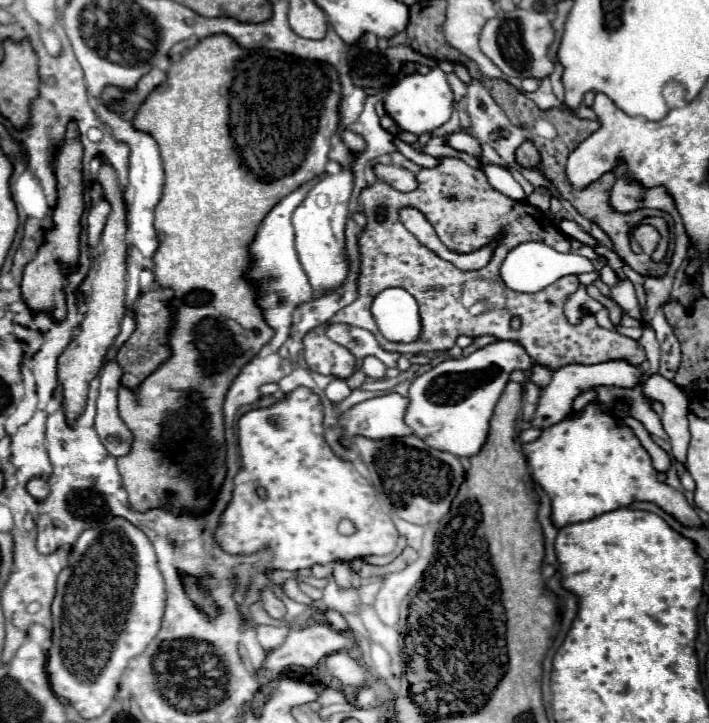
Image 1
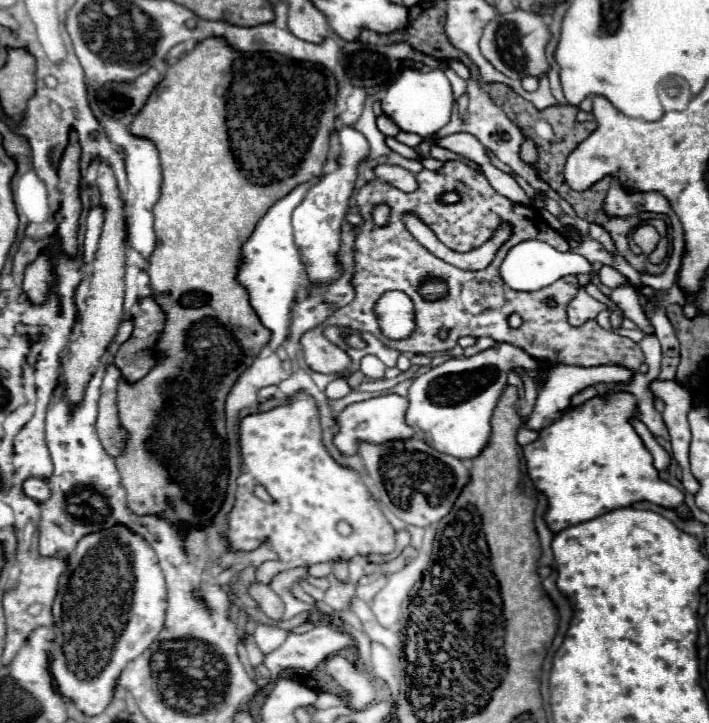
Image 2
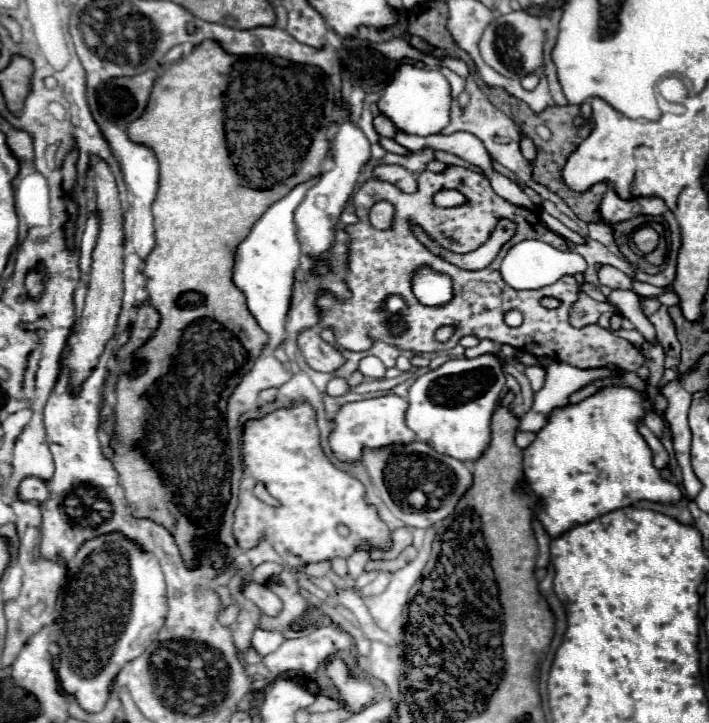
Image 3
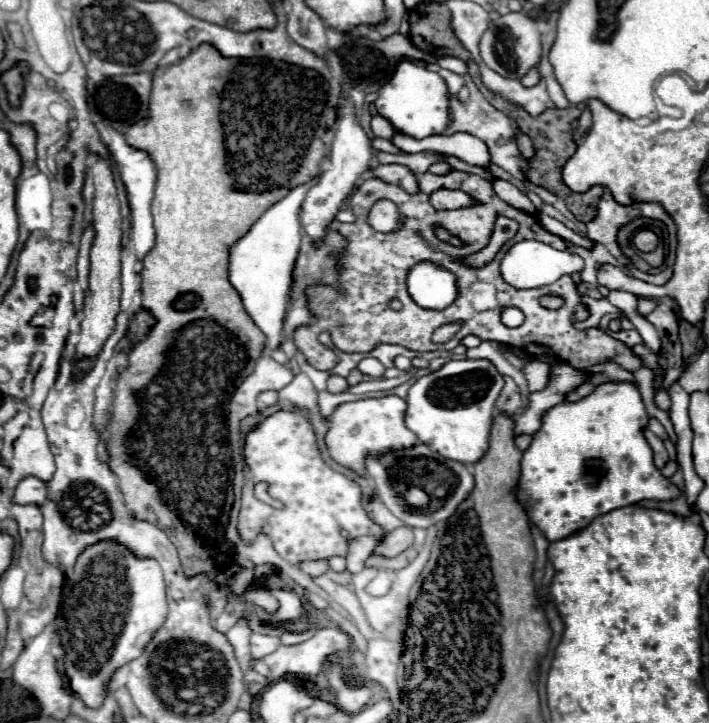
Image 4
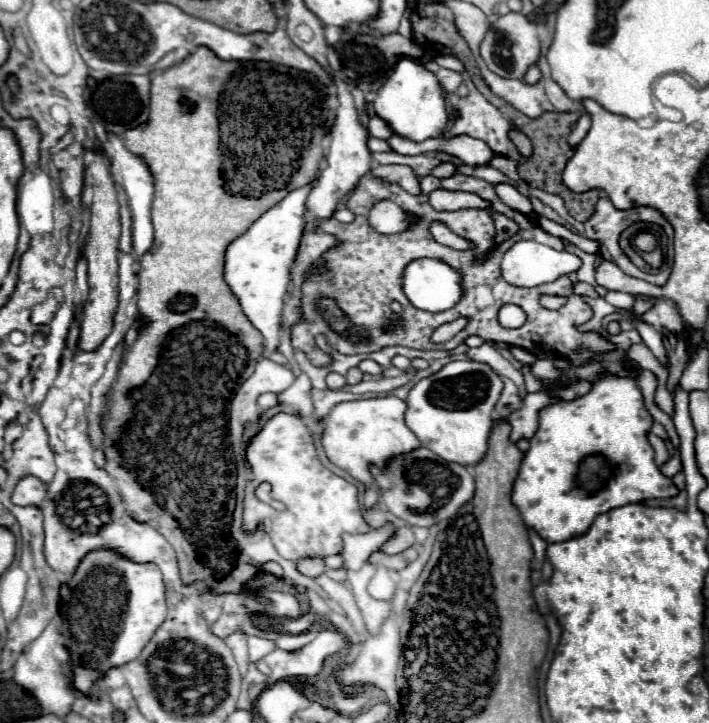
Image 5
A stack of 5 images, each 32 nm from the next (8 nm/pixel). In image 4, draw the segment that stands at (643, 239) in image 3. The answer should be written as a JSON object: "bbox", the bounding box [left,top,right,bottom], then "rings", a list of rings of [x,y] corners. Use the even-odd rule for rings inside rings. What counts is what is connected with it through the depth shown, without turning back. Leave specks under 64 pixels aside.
{"bbox":[632,230,658,252],"rings":[[[640,230],[640,232],[636,232],[636,236],[634,236],[632,242],[634,242],[634,246],[638,250],[650,252],[650,246],[656,246],[658,244],[658,238],[656,238],[656,234],[652,230]]]}

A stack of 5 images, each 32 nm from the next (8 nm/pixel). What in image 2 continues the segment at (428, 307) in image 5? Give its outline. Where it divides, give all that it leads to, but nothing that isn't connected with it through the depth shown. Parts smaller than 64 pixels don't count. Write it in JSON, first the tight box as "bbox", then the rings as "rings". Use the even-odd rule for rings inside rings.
{"bbox":[418,278,448,302],"rings":[[[430,278],[430,280],[426,280],[424,284],[420,284],[418,292],[420,292],[422,300],[436,302],[436,300],[442,300],[442,298],[448,296],[448,284],[446,284],[446,280]]]}

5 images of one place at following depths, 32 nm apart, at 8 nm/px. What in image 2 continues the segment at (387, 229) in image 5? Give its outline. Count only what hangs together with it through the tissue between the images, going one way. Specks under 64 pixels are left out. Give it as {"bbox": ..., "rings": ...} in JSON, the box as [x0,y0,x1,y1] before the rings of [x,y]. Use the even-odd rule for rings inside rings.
{"bbox":[372,205,390,226],"rings":[[[381,205],[376,206],[372,212],[373,222],[377,226],[386,225],[390,216],[390,212],[390,207],[381,207]]]}

